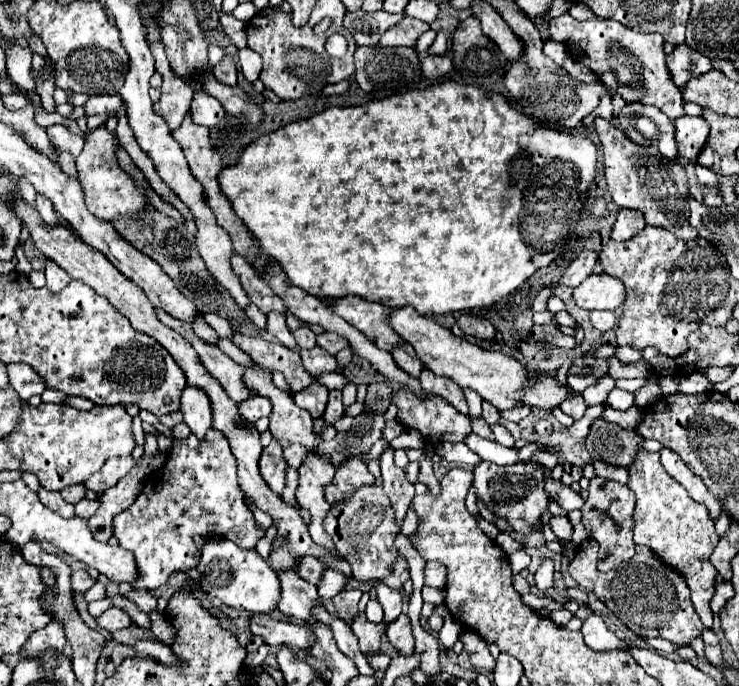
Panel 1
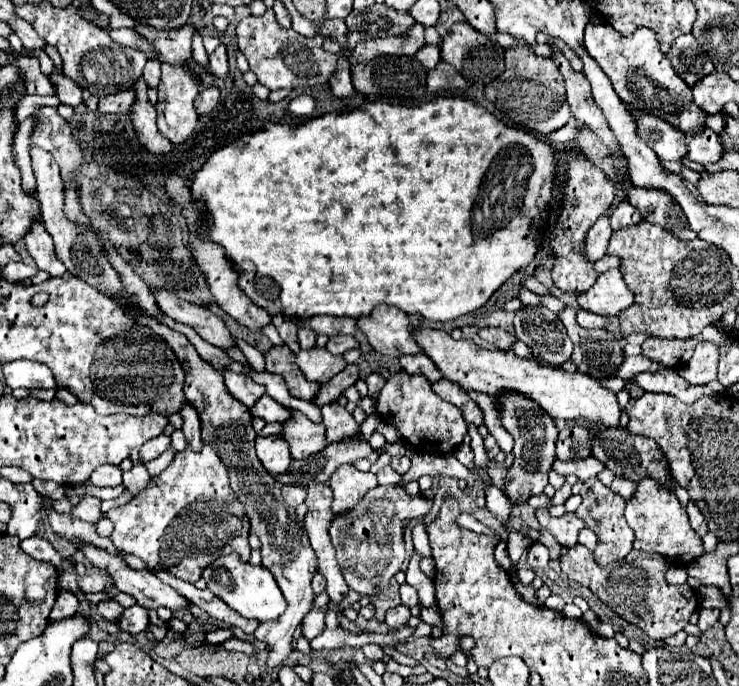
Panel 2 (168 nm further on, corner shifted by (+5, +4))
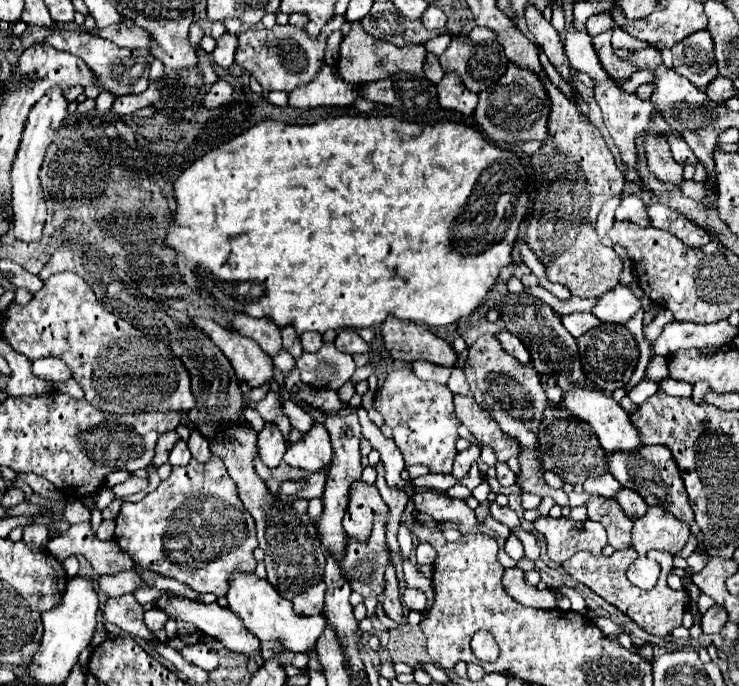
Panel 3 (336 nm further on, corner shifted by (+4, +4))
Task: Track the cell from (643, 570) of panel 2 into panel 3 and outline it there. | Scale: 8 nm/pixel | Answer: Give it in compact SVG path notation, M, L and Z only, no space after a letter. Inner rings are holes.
M632 547L622 549L622 551L614 551L614 555L610 555L610 557L592 557L592 553L580 551L574 557L570 557L568 561L564 561L562 567L574 581L584 583L594 593L598 593L602 599L606 599L610 605L618 607L636 625L640 625L646 633L656 635L656 637L666 637L666 635L672 633L672 629L682 625L682 617L684 617L684 613L686 613L688 605L690 605L690 597L688 597L686 591L674 591L666 583L666 575L672 571L672 555L668 555L664 551L648 553L648 559L658 561L658 565L662 567L660 579L658 579L658 583L656 583L656 587L652 591L644 591L644 589L632 585L626 579L628 565L632 565L636 559L638 559L638 553Z

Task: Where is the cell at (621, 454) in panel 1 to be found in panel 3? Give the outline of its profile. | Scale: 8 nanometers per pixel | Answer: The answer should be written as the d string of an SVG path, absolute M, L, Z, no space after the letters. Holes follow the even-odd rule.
M642 445L636 449L636 453L608 453L608 471L628 489L634 489L644 497L648 505L660 505L676 519L690 523L694 519L688 495L684 489L684 481L680 477L680 471L672 459L672 453L664 445Z

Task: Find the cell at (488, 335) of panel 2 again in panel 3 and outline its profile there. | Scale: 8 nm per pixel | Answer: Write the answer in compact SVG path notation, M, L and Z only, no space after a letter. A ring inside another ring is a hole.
M504 329L504 331L500 331L496 337L498 337L502 349L508 351L512 357L516 357L520 363L528 363L528 361L530 361L530 353L526 351L526 347L520 343L520 339L518 339L516 335L512 335L510 331Z

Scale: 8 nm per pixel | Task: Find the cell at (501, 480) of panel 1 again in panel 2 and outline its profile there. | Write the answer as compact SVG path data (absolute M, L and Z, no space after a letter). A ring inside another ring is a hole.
M503 391L501 397L497 399L497 409L499 409L499 419L503 425L511 429L521 429L521 437L515 437L515 447L513 447L513 467L507 471L507 497L511 503L517 501L527 501L531 495L543 493L547 485L547 473L555 461L555 437L559 433L555 421L547 415L545 409L541 409L535 401L523 395L515 395L513 391Z

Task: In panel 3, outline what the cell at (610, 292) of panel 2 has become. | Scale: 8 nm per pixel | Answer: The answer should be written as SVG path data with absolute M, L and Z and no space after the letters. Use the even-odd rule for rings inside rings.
M616 285L616 289L610 289L602 297L598 297L592 313L604 323L624 325L638 309L640 299L626 285Z

